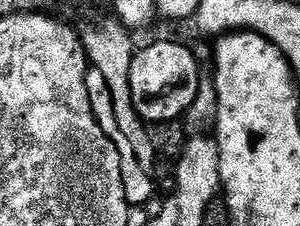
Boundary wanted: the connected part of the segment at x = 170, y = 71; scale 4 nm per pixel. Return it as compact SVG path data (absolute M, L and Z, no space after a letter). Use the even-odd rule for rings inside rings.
M161 40L138 51L131 62L131 98L141 119L154 124L168 120L181 120L188 112L195 94L199 94L203 83L201 68L189 48L173 40Z

